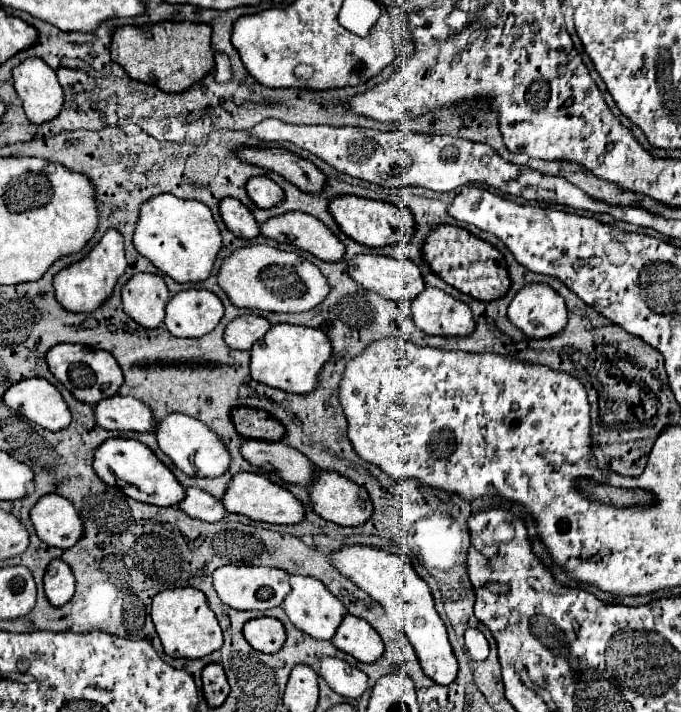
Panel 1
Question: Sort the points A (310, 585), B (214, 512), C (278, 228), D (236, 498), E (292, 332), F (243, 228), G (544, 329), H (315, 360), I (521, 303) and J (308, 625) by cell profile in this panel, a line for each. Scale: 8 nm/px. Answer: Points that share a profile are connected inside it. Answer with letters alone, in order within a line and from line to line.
A J
B
C
D
E H
F
G I

